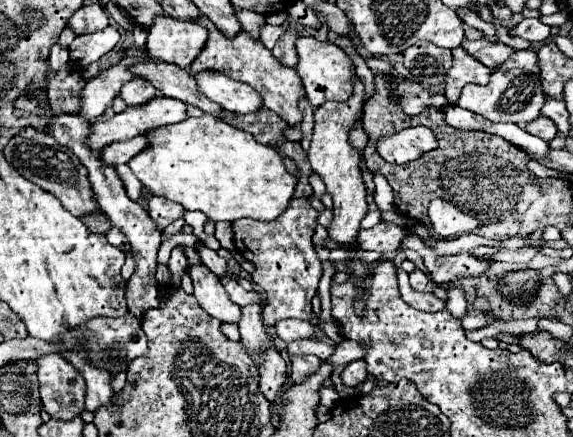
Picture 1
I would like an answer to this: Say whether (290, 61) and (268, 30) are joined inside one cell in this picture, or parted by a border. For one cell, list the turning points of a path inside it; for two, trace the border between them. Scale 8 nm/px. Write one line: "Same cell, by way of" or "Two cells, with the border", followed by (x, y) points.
Two cells, with the border (272, 50), (273, 47), (275, 47), (275, 45), (278, 43), (278, 40), (282, 38), (284, 34), (286, 34), (286, 32), (291, 28), (291, 26)

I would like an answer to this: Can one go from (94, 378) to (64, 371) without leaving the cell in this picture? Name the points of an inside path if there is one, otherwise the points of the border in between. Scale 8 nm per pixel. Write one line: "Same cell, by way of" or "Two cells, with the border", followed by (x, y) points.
Two cells, with the border (63, 354), (63, 357), (69, 363), (72, 363), (79, 373), (84, 375), (86, 381), (85, 410)

